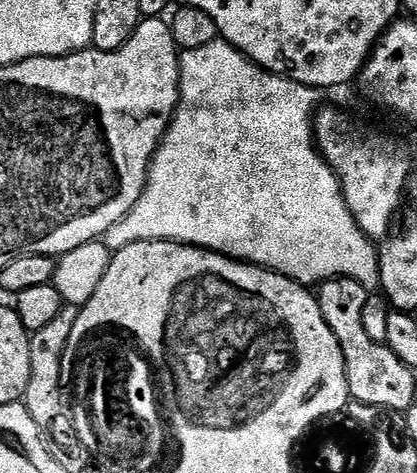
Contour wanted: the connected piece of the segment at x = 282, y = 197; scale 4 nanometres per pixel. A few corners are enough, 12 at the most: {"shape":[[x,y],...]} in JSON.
{"shape":[[222,40],[179,55],[143,195],[56,261],[182,242],[380,289],[310,86]]}

